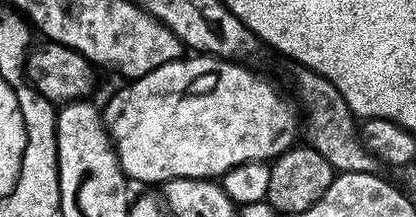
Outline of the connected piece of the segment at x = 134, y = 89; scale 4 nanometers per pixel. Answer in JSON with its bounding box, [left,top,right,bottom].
[102,54,301,186]

